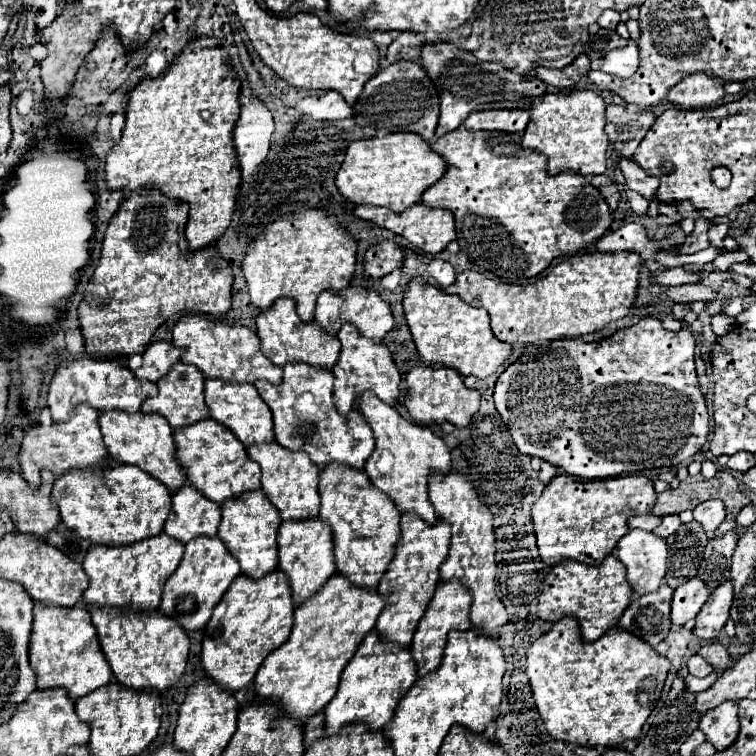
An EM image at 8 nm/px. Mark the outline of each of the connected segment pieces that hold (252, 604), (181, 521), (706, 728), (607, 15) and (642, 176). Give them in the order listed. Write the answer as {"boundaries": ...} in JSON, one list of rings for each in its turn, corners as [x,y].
{"boundaries":[[[[273,571],[265,579],[257,581],[239,575],[219,605],[213,609],[213,615],[205,627],[201,665],[207,677],[231,693],[247,687],[253,681],[263,659],[289,637],[291,625],[291,589],[287,589],[283,573]]],[[[193,485],[173,495],[173,507],[163,531],[187,545],[195,537],[215,537],[221,521],[221,507],[203,497]]],[[[723,701],[715,709],[703,713],[699,721],[699,729],[705,733],[707,741],[715,745],[715,749],[727,749],[731,741],[737,737],[737,703]]],[[[605,9],[605,11],[601,13],[601,17],[599,17],[597,23],[599,23],[601,27],[605,27],[605,29],[615,29],[617,23],[619,23],[619,13]]],[[[623,157],[619,159],[619,169],[625,177],[625,183],[629,189],[641,193],[643,197],[647,197],[649,201],[653,199],[655,195],[655,189],[659,187],[659,181],[651,175],[647,175],[643,169],[639,169],[639,165],[631,159],[631,157]]]]}

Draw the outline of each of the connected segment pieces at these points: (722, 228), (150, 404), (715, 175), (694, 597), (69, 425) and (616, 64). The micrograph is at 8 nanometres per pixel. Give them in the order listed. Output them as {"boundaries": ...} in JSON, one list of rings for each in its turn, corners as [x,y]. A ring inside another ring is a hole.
{"boundaries":[[[[721,223],[721,225],[711,225],[709,227],[709,241],[711,241],[711,245],[713,247],[717,247],[717,249],[723,249],[723,237],[727,235],[727,231],[729,231],[729,225],[725,225],[725,223]]],[[[175,363],[171,367],[171,373],[167,373],[167,377],[163,377],[163,381],[157,381],[159,395],[145,399],[141,405],[141,411],[163,415],[169,421],[171,429],[181,429],[191,423],[197,423],[201,419],[207,419],[209,407],[203,401],[203,385],[205,385],[205,377],[203,377],[203,373],[199,373],[199,369],[195,369],[193,365]]],[[[717,167],[711,171],[711,177],[718,188],[725,189],[730,185],[732,175],[726,167]]],[[[691,577],[683,585],[679,585],[675,589],[673,601],[671,601],[673,625],[685,625],[687,621],[695,619],[695,615],[701,611],[707,597],[709,597],[709,591],[699,577]]],[[[89,405],[75,407],[75,413],[63,425],[53,423],[51,427],[33,427],[25,435],[21,451],[19,451],[21,475],[33,489],[39,489],[43,469],[49,469],[55,477],[59,477],[75,469],[103,467],[107,465],[107,461],[109,461],[109,453],[105,449],[105,443],[99,431],[99,411],[91,409]]],[[[627,39],[627,45],[623,49],[613,49],[605,57],[591,61],[591,69],[599,69],[617,77],[631,77],[637,65],[639,65],[639,49],[633,39]]]]}

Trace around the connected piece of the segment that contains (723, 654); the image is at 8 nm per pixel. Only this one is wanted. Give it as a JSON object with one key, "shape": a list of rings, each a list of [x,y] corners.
{"shape":[[[709,641],[709,643],[703,643],[701,647],[699,647],[699,651],[697,651],[699,655],[703,655],[715,669],[721,669],[721,671],[725,671],[725,669],[729,669],[731,665],[733,665],[733,659],[731,659],[731,655],[727,653],[727,649],[719,643],[719,641]]]}

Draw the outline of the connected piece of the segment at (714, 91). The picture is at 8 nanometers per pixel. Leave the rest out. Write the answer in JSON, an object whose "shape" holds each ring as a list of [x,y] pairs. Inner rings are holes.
{"shape":[[[695,73],[677,83],[667,93],[667,101],[681,109],[707,109],[723,99],[723,95],[723,79],[711,79],[705,73]]]}

